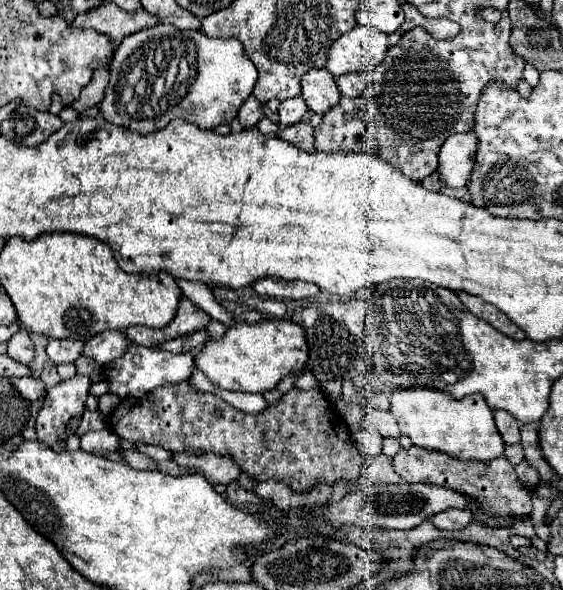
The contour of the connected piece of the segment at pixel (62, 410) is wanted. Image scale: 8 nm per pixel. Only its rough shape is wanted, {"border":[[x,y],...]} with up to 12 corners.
{"border":[[76,375],[46,393],[36,419],[48,447],[80,449],[68,429],[84,413],[90,379]]}

